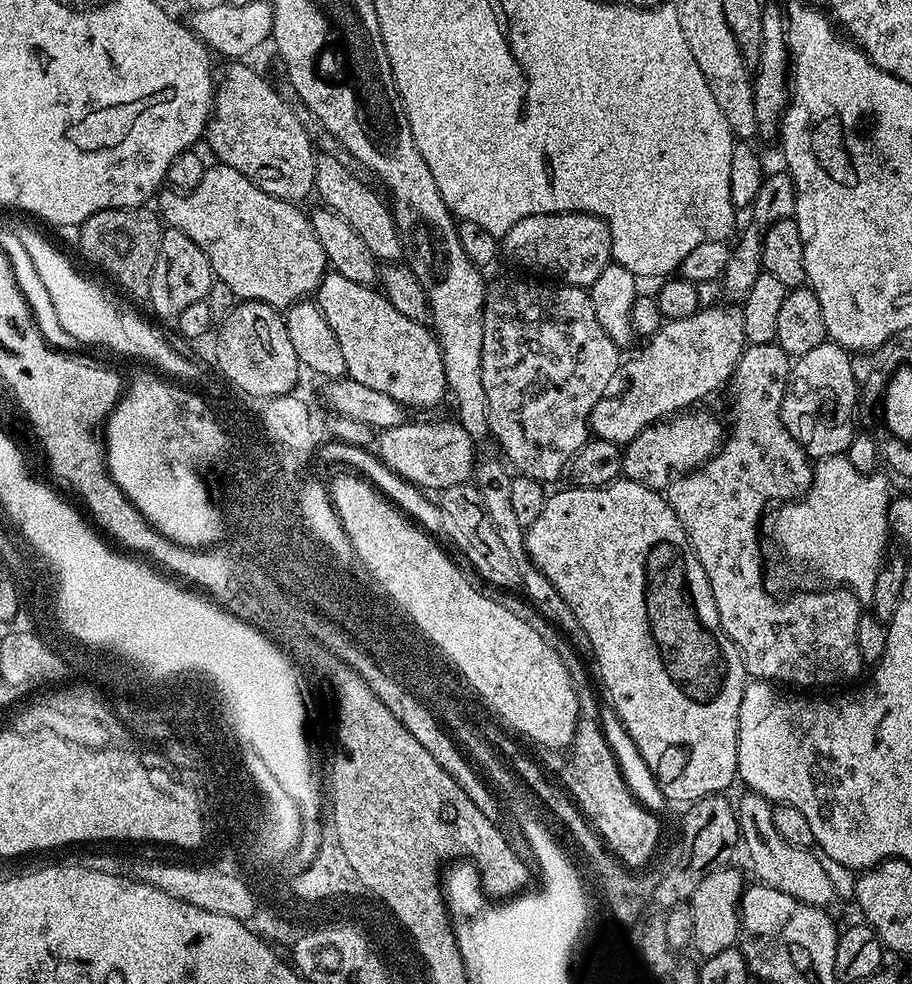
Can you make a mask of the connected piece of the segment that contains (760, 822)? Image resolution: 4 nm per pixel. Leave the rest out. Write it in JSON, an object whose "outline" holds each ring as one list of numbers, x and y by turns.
{"outline":[[753,792,745,793,737,801,737,820,740,824,741,843,752,862,757,878,767,888,790,895,808,905,827,907,836,896,832,876,825,866,812,854,811,849,788,843,776,830,773,818,773,804,764,796]]}

